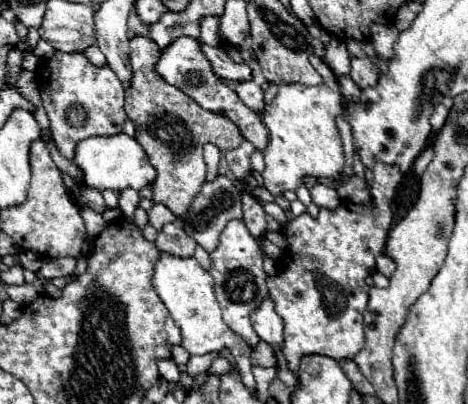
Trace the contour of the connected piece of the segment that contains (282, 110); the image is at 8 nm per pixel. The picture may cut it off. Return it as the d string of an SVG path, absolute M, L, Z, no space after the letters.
M317 56L309 58L311 66L321 74L323 82L317 86L301 86L301 84L271 84L275 96L265 102L261 112L263 124L271 132L271 140L263 150L265 156L265 172L263 186L279 196L285 190L297 190L303 184L303 176L315 178L335 178L343 166L343 146L335 126L335 116L341 114L341 94L339 82L333 70Z

